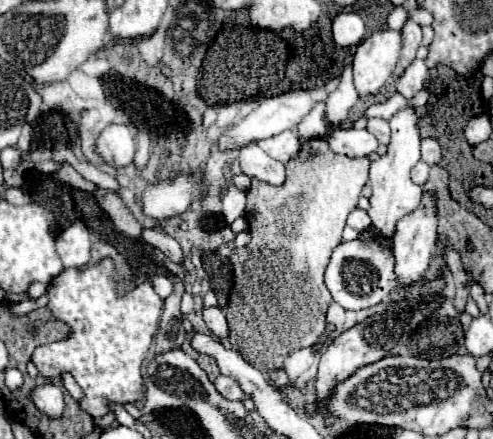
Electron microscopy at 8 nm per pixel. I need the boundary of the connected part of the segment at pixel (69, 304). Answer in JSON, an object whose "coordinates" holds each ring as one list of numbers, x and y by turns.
{"coordinates":[[102,260,84,270,70,268,56,276,48,286,50,300,46,306,58,320,70,324,72,336,62,342,38,346,32,354,32,362,42,376,58,378,62,370,74,376,86,394,82,408,92,418,104,416,108,402,134,402,140,398,144,384,140,366,148,354,164,304,150,282,136,286,126,296,116,296,114,284,110,260]]}

